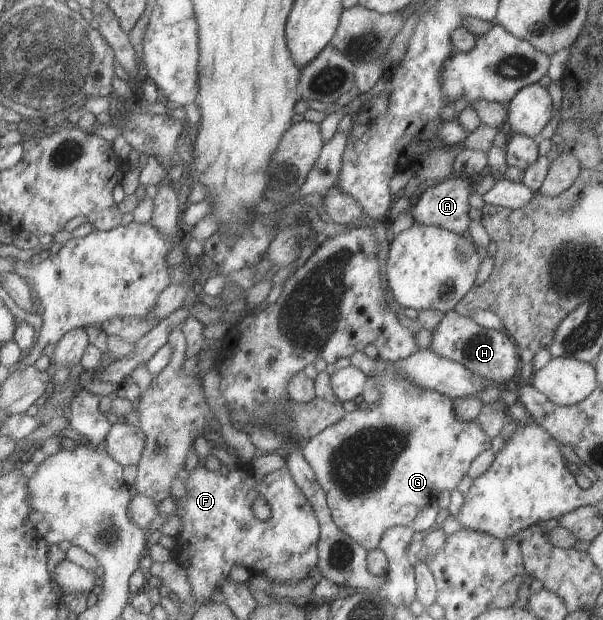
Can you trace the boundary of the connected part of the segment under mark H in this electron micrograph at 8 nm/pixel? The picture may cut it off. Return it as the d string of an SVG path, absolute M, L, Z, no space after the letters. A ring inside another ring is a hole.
M454 310L445 313L443 320L437 324L431 336L429 350L435 352L437 356L465 366L473 374L477 374L485 380L491 380L497 385L504 383L511 386L520 369L515 346L504 332L482 328L471 318L460 316Z

